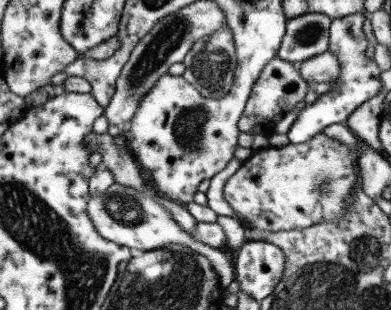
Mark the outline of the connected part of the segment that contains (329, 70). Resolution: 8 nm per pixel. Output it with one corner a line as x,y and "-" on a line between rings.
327,51
314,56
314,58
308,58
308,60
304,60
301,64
297,64
297,70
308,84
318,82
329,83
338,78
342,67
340,67
336,56

